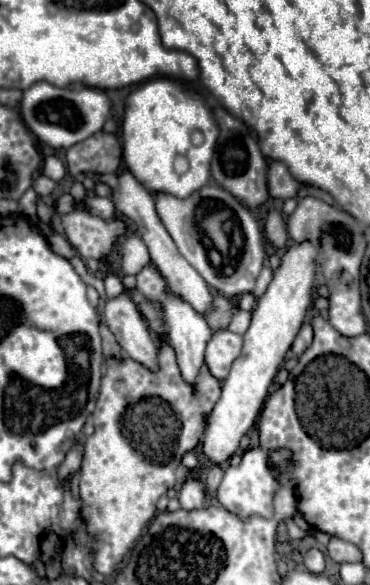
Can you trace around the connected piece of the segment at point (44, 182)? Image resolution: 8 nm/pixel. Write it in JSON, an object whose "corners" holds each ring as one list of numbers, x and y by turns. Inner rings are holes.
{"corners":[[42,174,34,180,32,186,34,186,34,190,36,190,38,196,48,196,48,194,52,194,52,190,56,188,56,184,54,184,48,176,42,176]]}

